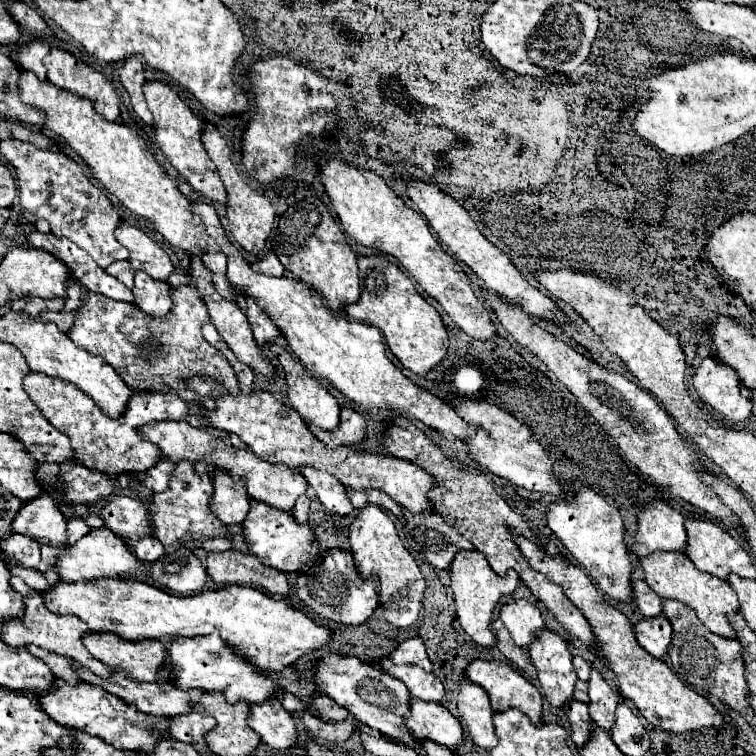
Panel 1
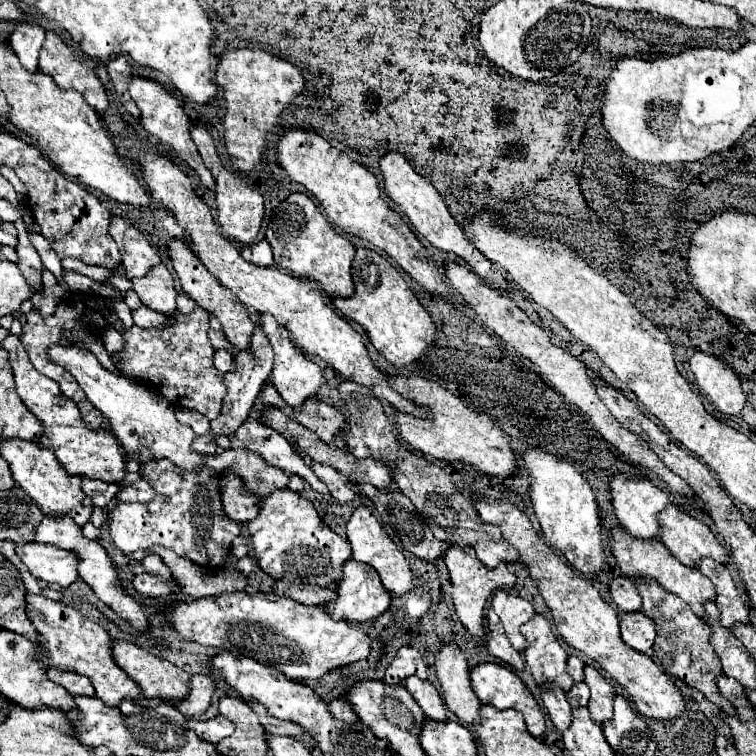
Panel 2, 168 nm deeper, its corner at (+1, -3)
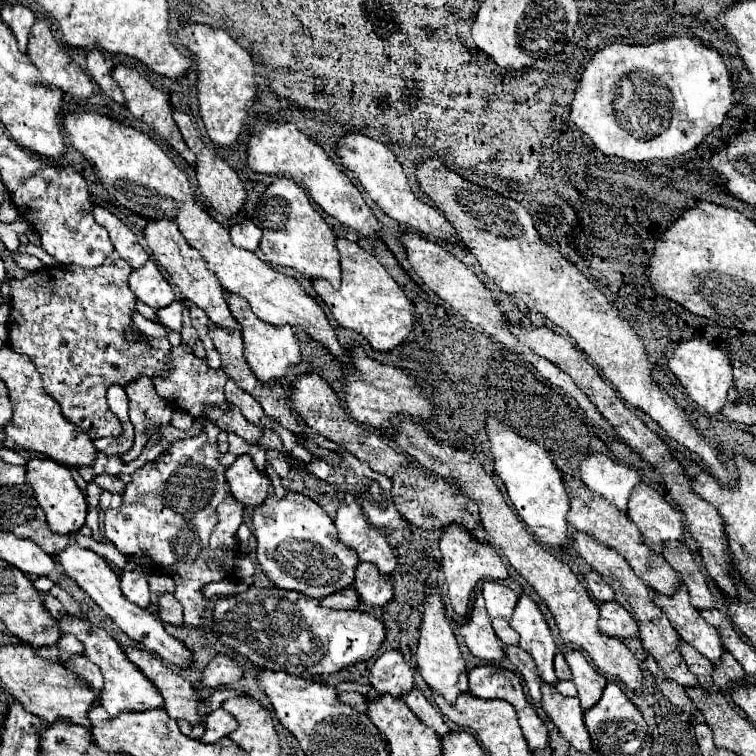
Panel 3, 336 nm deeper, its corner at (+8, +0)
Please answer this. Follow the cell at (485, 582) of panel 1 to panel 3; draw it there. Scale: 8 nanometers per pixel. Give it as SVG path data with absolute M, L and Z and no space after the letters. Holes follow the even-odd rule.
M451 524L445 528L439 540L439 548L441 548L441 566L443 566L447 588L449 588L449 600L451 600L453 610L459 616L467 614L471 592L475 590L479 580L505 580L507 578L507 566L503 564L497 550L489 542L481 542L475 536L471 536L459 524Z

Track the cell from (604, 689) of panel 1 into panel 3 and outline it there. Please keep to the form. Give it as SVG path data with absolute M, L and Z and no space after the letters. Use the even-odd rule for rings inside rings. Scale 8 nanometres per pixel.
M565 648L563 650L563 656L571 668L571 674L573 674L573 684L577 688L577 696L581 700L581 708L587 710L591 706L595 706L601 698L601 692L607 684L607 678L601 676L597 672L597 668L579 652L579 650L571 650L571 648Z

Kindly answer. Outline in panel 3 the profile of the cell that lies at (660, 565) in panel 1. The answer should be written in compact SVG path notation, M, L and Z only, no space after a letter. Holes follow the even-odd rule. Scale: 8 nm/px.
M563 476L563 482L565 482L565 488L569 492L569 500L571 500L571 508L567 512L567 522L585 532L585 534L591 534L595 536L601 544L617 550L625 560L627 564L631 566L631 570L653 590L657 590L659 594L671 594L677 590L677 586L681 584L681 578L671 570L669 564L665 564L663 556L661 554L655 554L651 552L645 544L643 544L643 538L641 538L641 532L637 532L635 524L631 520L627 520L627 514L625 512L619 512L613 504L607 504L607 500L603 500L599 494L591 492L579 478L567 478Z

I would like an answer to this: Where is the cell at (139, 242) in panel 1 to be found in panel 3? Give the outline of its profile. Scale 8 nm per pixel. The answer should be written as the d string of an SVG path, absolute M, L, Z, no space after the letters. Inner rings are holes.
M93 206L93 216L103 228L107 228L115 250L123 260L131 264L131 268L141 268L149 260L149 254L137 242L137 236L117 216L113 216L109 210L101 206Z

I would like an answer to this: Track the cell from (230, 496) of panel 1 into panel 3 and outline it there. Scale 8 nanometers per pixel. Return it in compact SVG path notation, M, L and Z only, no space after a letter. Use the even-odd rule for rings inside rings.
M237 456L233 466L227 470L227 482L231 486L233 496L245 506L261 506L269 494L273 494L271 478L259 472L251 460L251 456Z

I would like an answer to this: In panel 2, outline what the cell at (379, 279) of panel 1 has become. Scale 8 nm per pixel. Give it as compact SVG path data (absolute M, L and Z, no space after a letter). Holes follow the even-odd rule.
M356 249L352 279L356 285L356 295L350 299L334 299L334 307L350 319L358 321L372 345L396 367L410 365L422 357L426 347L436 339L436 325L430 313L418 303L414 293L408 289L402 275L392 267L382 255L370 249Z

